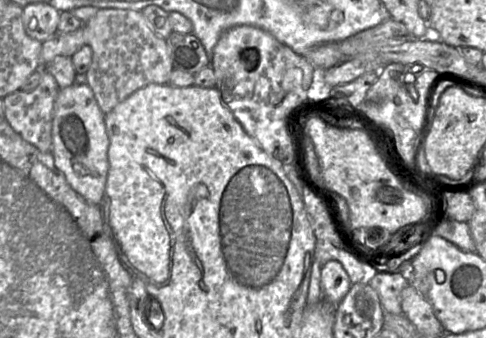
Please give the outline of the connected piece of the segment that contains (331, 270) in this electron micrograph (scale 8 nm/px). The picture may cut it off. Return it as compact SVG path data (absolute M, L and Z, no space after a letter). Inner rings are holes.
M336 260L327 261L321 267L322 298L332 304L339 304L348 293L352 283L342 264Z

